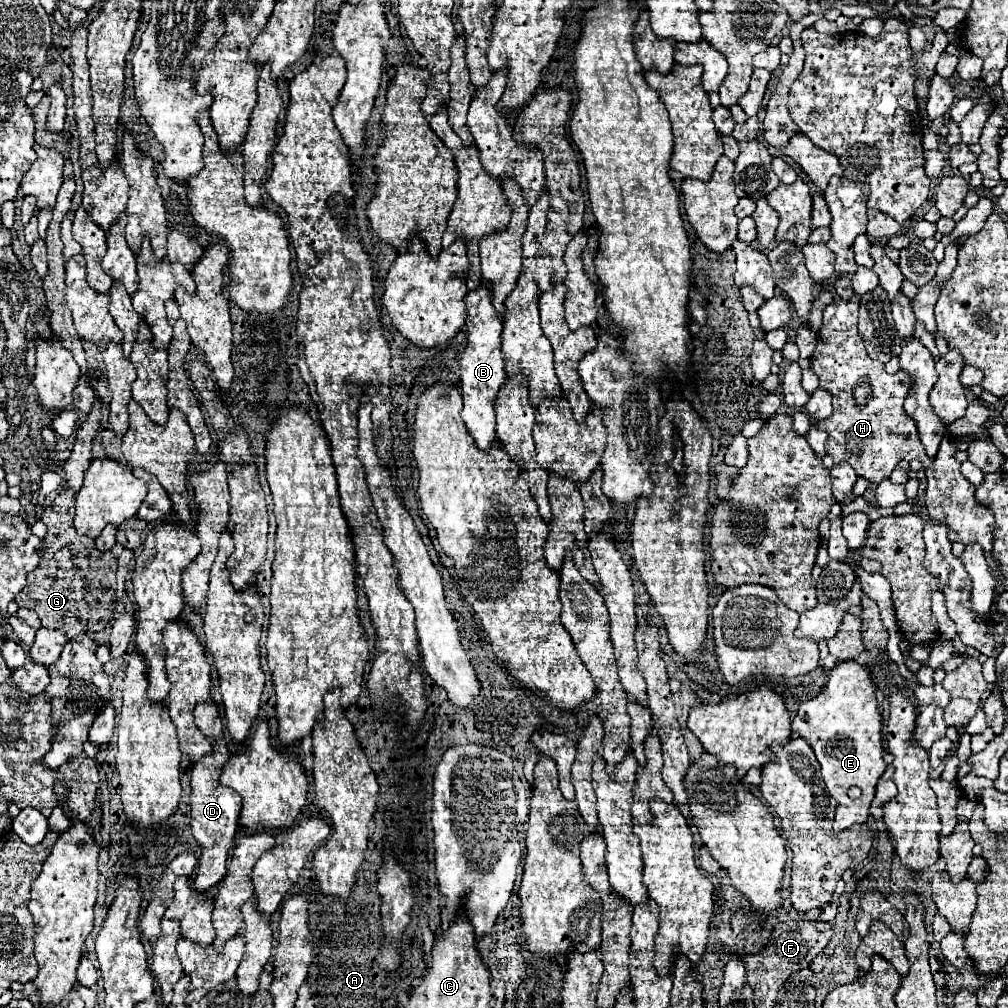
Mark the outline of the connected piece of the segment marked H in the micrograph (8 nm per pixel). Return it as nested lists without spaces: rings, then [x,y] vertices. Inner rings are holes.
[[[858,295],[848,301],[836,297],[834,303],[824,309],[824,323],[818,331],[818,343],[810,359],[810,367],[820,377],[820,387],[832,393],[834,413],[816,425],[828,433],[826,453],[832,455],[836,463],[846,461],[860,477],[880,483],[890,477],[892,469],[902,459],[918,459],[924,469],[932,467],[934,459],[926,455],[916,421],[908,417],[902,407],[912,385],[910,377],[902,369],[892,375],[886,373],[884,365],[880,361],[872,361],[862,345],[856,331],[858,301]]]

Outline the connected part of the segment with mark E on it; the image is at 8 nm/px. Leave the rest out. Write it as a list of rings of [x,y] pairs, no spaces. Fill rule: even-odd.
[[[854,659],[836,663],[836,667],[828,671],[828,683],[824,691],[800,705],[792,721],[792,735],[802,737],[814,749],[822,767],[822,779],[830,795],[838,801],[834,831],[844,831],[852,825],[866,823],[868,809],[876,793],[876,783],[886,769],[882,759],[882,715],[878,713],[876,687],[866,667]],[[852,785],[862,789],[860,799],[848,797],[848,789]]]

